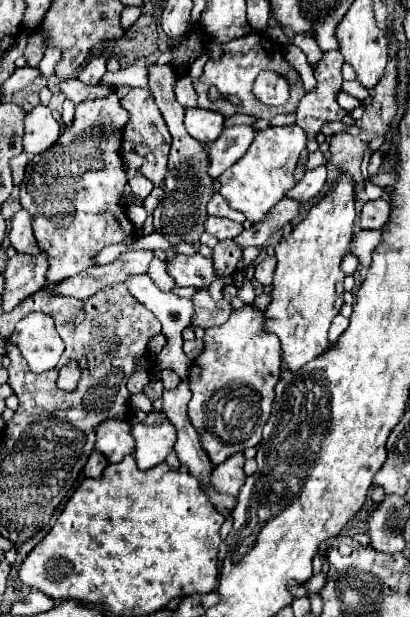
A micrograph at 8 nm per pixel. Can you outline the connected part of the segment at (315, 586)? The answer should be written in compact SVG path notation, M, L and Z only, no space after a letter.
M315 572L315 574L305 582L305 586L307 586L309 594L313 594L313 592L321 592L321 588L325 586L325 574L323 574L323 572Z

